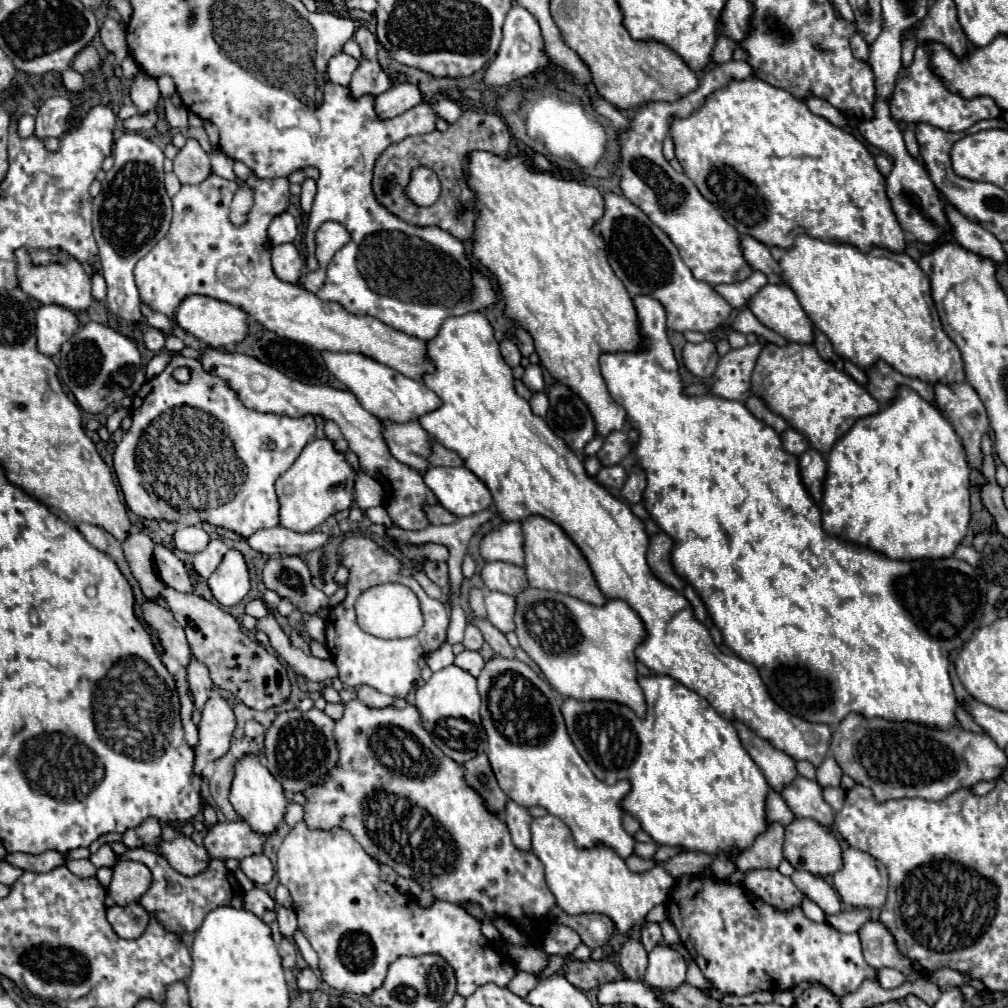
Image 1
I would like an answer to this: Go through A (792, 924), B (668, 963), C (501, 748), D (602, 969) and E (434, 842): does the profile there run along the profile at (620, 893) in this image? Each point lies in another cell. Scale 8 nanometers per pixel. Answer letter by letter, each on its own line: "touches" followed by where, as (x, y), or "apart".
A: touches (669, 891)
B: apart
C: touches (574, 840)
D: apart
E: touches (544, 875)

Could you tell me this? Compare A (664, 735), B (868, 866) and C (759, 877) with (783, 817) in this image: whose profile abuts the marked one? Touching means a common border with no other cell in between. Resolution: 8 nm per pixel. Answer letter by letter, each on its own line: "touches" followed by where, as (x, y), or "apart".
A: touches (765, 807)
B: apart
C: apart

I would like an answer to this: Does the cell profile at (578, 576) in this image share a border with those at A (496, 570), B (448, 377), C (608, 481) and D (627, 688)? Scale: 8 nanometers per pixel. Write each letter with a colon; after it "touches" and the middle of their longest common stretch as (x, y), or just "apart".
A: touches (526, 576)
B: touches (575, 544)
C: apart
D: touches (569, 594)

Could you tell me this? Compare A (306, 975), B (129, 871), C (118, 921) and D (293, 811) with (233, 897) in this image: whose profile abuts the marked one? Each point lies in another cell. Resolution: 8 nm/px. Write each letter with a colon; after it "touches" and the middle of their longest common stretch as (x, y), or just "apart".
A: apart
B: touches (147, 868)
C: touches (145, 909)
D: apart

